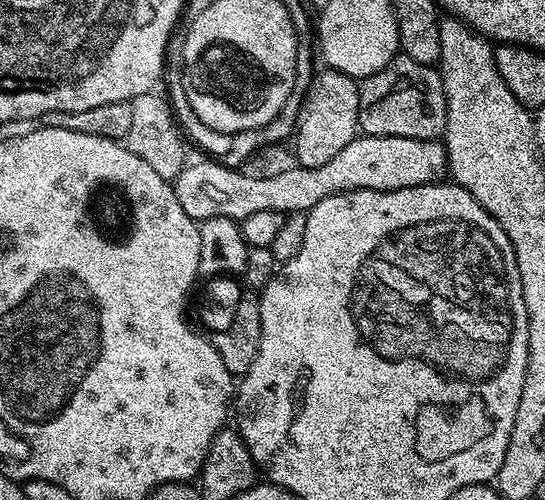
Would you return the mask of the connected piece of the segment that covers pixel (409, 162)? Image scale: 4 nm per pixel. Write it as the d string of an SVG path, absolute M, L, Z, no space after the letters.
M357 134L330 162L317 168L293 166L274 178L246 178L239 167L227 168L224 162L203 158L197 164L185 163L176 175L174 187L178 202L194 221L210 218L230 218L241 221L258 210L274 210L291 214L309 212L322 198L354 190L393 192L414 186L426 186L443 181L449 175L448 152L439 139L390 138Z

